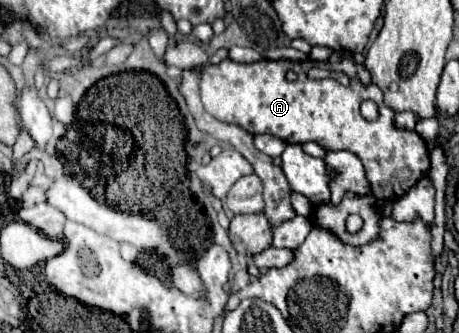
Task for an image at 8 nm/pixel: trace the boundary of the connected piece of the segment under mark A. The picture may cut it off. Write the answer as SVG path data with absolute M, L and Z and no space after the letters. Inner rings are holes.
M224 59L218 65L206 65L206 69L202 71L200 77L200 97L202 103L206 107L206 111L224 121L224 123L232 123L232 125L240 125L242 129L246 129L252 135L258 133L270 133L278 139L282 139L284 143L300 143L300 141L314 141L320 147L324 147L326 151L350 151L354 155L360 157L364 171L366 171L366 179L368 179L368 187L370 191L366 195L356 195L352 191L346 191L342 201L338 205L332 203L320 203L314 207L314 215L312 215L312 223L316 227L322 227L330 233L334 233L342 243L346 245L366 245L378 239L380 233L380 203L382 201L394 201L400 199L410 187L416 185L416 181L420 181L420 177L424 177L430 169L430 157L428 157L428 147L426 141L416 133L416 131L408 131L408 129L400 129L394 123L394 111L390 107L384 105L384 95L380 91L380 87L376 87L370 79L370 73L364 65L358 65L354 61L340 61L332 71L344 71L350 77L350 85L342 85L336 79L308 79L306 71L312 67L322 67L322 69L330 69L332 65L328 63L296 63L296 61L256 61L256 63L236 63L232 59ZM286 71L296 71L298 79L296 81L288 81L286 79ZM364 99L372 99L378 103L380 107L380 117L376 121L366 121L360 115L360 103ZM350 213L358 213L364 219L364 227L360 229L360 233L350 235L346 233L346 219Z

